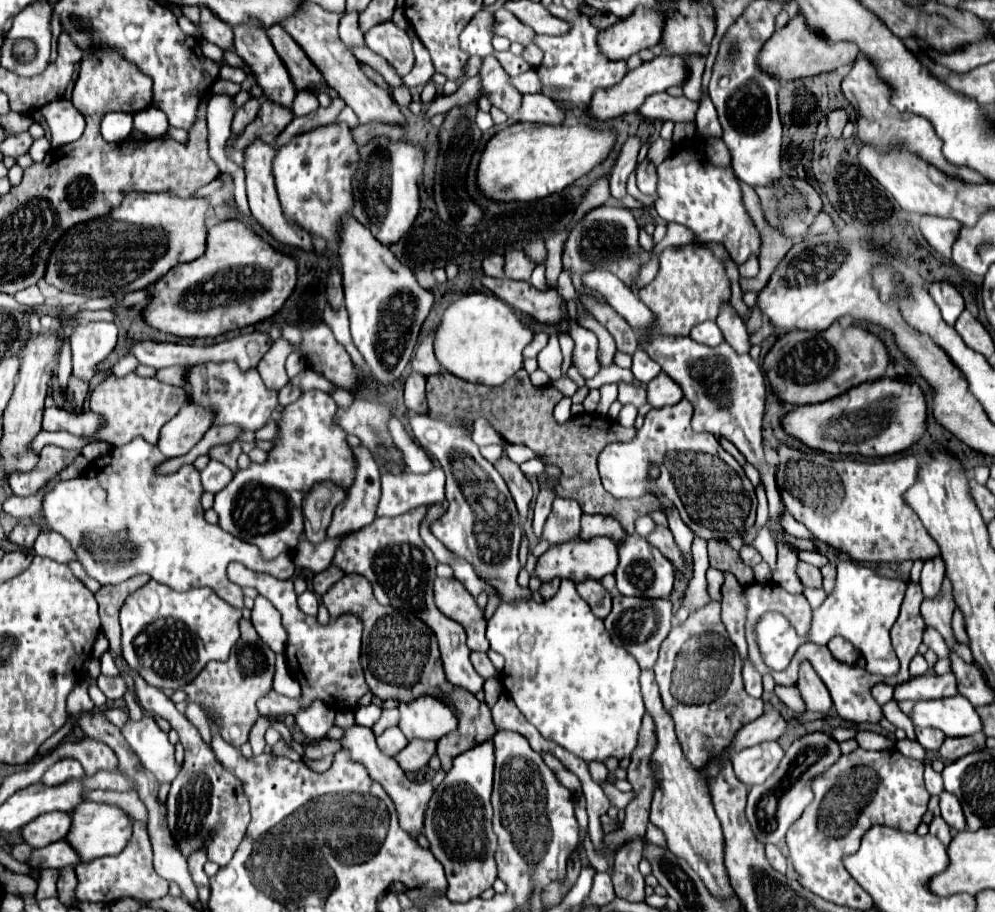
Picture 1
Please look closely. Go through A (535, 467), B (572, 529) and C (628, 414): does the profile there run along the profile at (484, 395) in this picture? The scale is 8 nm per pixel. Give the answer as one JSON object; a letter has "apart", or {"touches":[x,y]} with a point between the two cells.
{"A":{"touches":[541,461]},"B":{"touches":[574,500]},"C":{"touches":[622,425]}}

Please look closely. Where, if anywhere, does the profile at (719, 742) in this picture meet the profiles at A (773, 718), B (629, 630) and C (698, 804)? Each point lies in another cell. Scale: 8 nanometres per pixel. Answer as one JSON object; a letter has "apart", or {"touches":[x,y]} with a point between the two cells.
{"A":{"touches":[745,724]},"B":{"touches":[657,656]},"C":{"touches":[673,724]}}

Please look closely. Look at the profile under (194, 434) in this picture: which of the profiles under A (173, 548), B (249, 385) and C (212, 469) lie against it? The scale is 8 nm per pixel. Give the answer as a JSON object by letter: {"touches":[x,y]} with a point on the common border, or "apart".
{"A":{"touches":[159,452]},"B":{"touches":[203,407]},"C":"apart"}

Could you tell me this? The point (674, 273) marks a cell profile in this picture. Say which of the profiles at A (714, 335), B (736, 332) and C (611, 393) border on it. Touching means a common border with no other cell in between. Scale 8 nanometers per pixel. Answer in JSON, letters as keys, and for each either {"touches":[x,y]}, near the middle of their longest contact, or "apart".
{"A":{"touches":[698,324]},"B":{"touches":[721,310]},"C":"apart"}

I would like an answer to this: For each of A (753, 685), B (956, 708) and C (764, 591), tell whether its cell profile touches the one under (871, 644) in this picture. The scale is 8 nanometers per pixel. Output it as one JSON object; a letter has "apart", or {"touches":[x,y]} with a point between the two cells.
{"A":"apart","B":"apart","C":{"touches":[809,624]}}

